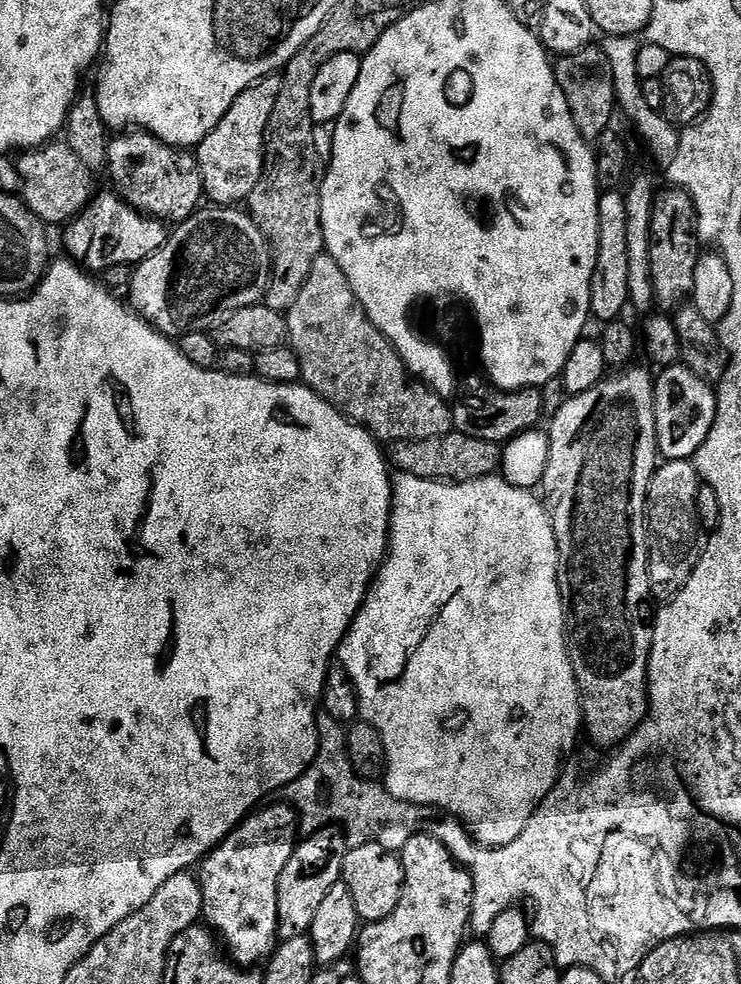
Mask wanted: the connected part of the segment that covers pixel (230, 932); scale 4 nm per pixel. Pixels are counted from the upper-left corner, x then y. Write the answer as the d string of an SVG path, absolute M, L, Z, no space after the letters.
M284 802L284 804L272 804L269 808L264 807L257 807L251 814L245 816L242 823L219 846L204 857L198 868L198 879L200 881L200 889L202 890L202 902L204 903L203 919L205 921L208 919L206 921L207 927L222 941L227 955L240 966L256 964L259 960L260 963L267 961L278 943L278 878L282 874L286 862L290 862L292 851L295 850L298 843L298 835L296 836L296 832L298 833L298 817L296 809L292 807L291 803Z

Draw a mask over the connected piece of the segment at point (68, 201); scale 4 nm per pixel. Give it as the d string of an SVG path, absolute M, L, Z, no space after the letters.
M49 142L42 148L25 151L21 156L24 157L15 161L17 174L20 176L19 195L45 225L67 225L92 201L94 173L82 164L67 142Z

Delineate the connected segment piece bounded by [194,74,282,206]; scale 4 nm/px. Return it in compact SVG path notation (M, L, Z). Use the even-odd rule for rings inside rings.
M279 75L264 76L258 82L251 84L238 98L234 98L234 106L226 110L222 122L214 126L214 130L195 149L194 155L204 183L204 195L216 206L240 206L247 201L248 195L258 186L258 182L264 173L264 139L270 122L270 114L274 114L274 105L278 102L280 85L282 83Z

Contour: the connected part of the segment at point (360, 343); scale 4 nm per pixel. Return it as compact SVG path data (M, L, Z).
M322 254L314 258L314 266L294 302L289 306L287 343L298 354L300 380L326 402L330 402L343 416L361 424L380 442L394 440L429 440L442 438L453 431L452 409L445 397L439 396L419 379L408 377L408 368L399 356L397 345L387 340L370 322L364 307L358 302L346 274L334 258Z

